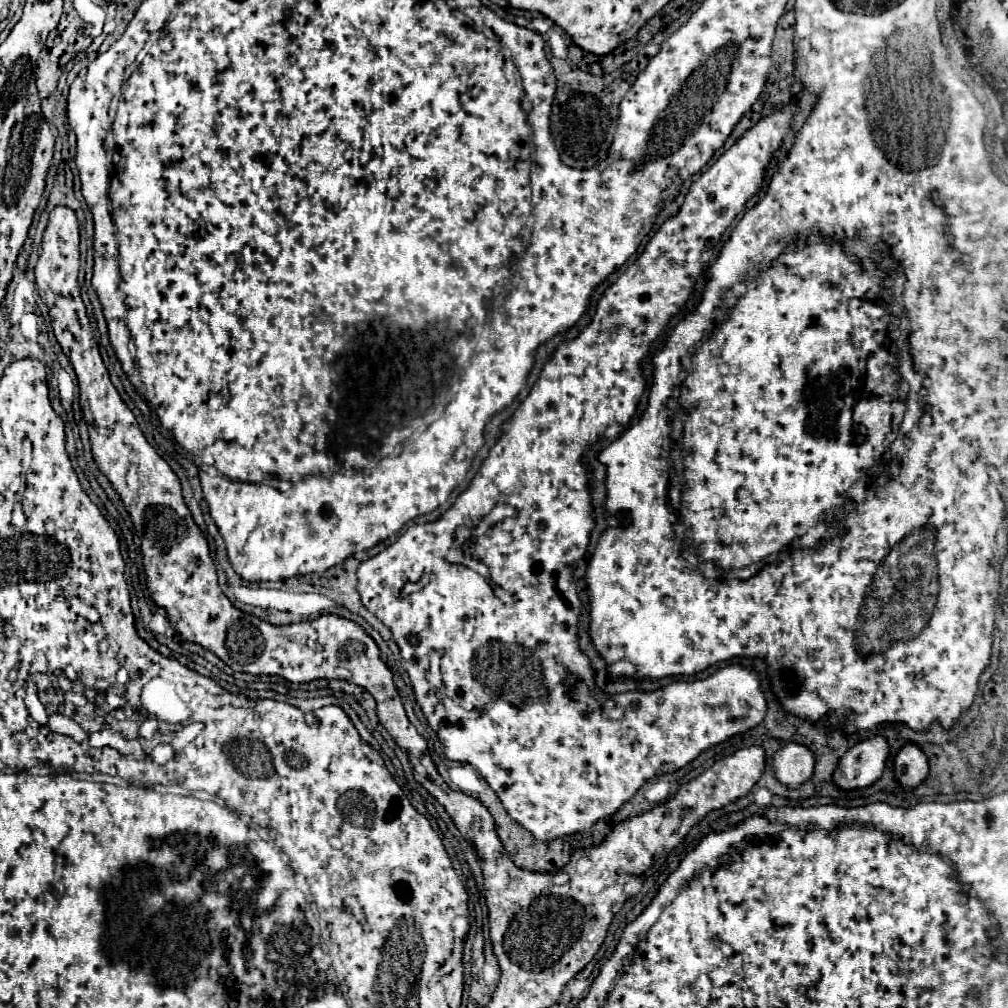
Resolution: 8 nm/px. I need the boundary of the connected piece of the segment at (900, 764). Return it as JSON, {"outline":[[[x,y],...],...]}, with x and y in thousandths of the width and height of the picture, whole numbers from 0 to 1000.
{"outline":[[[900,736],[888,752],[888,772],[896,782],[908,782],[920,772],[920,768],[922,756],[918,746],[910,738]]]}

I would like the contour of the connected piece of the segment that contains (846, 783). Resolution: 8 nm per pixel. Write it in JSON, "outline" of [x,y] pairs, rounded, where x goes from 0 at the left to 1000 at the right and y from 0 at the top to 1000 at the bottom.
{"outline":[[[864,730],[860,734],[854,734],[846,742],[842,742],[832,754],[826,774],[836,784],[864,780],[870,772],[874,772],[880,750],[882,738],[876,730]]]}

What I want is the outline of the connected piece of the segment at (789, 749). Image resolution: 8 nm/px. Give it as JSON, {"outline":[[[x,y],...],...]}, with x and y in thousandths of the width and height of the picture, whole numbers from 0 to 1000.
{"outline":[[[783,736],[769,746],[767,762],[773,776],[783,782],[793,782],[799,774],[805,772],[809,764],[809,748],[799,738]]]}

